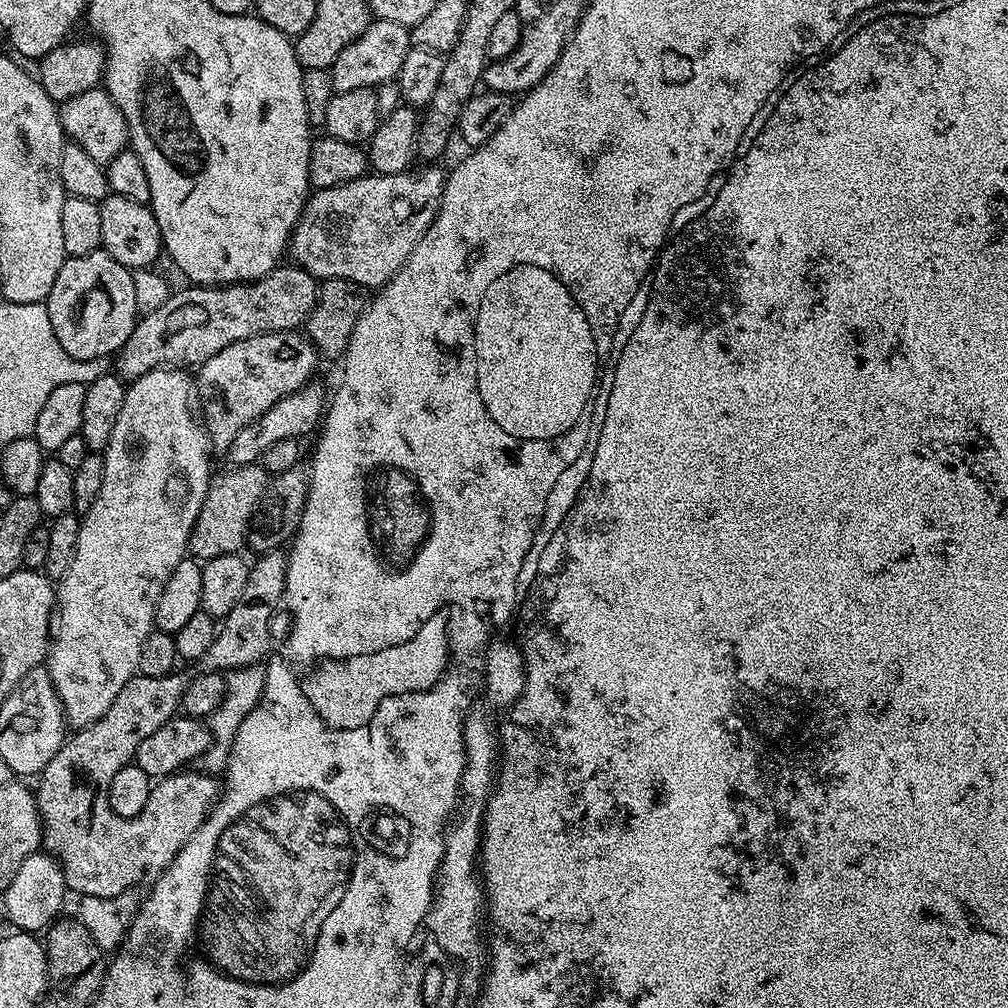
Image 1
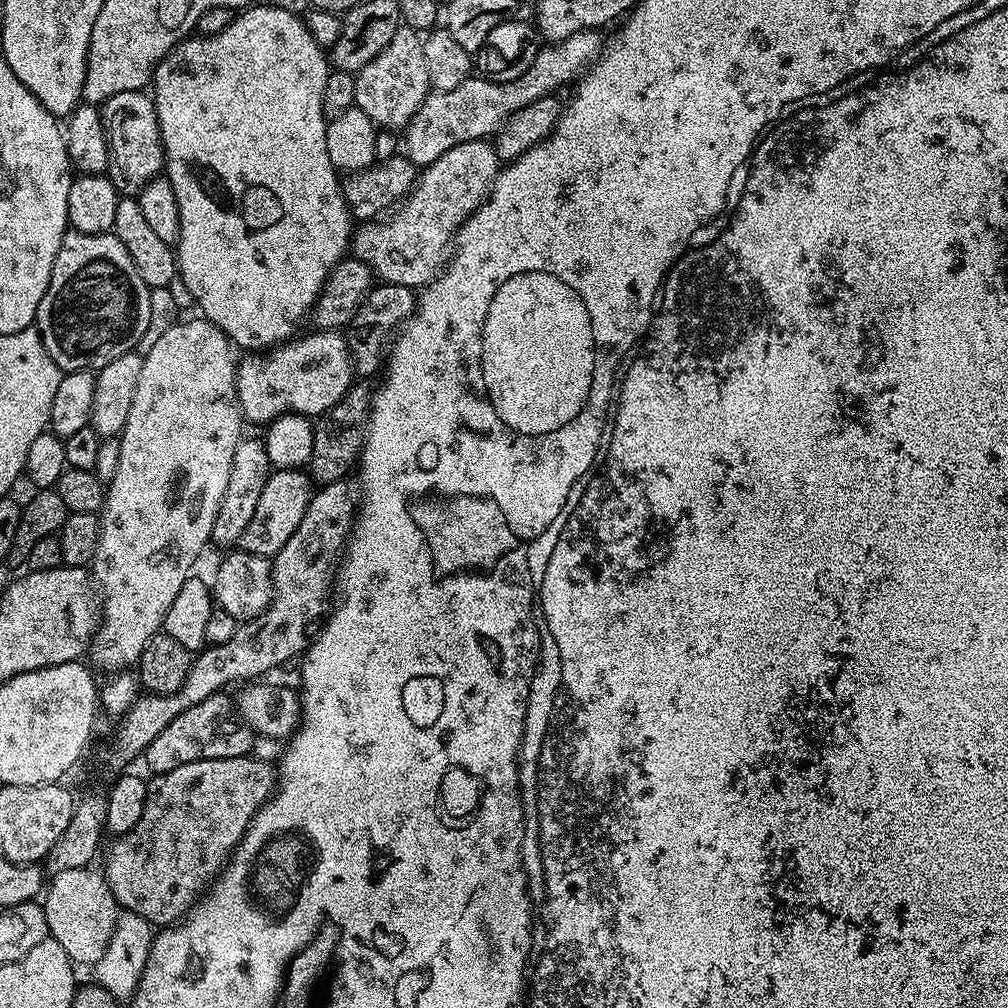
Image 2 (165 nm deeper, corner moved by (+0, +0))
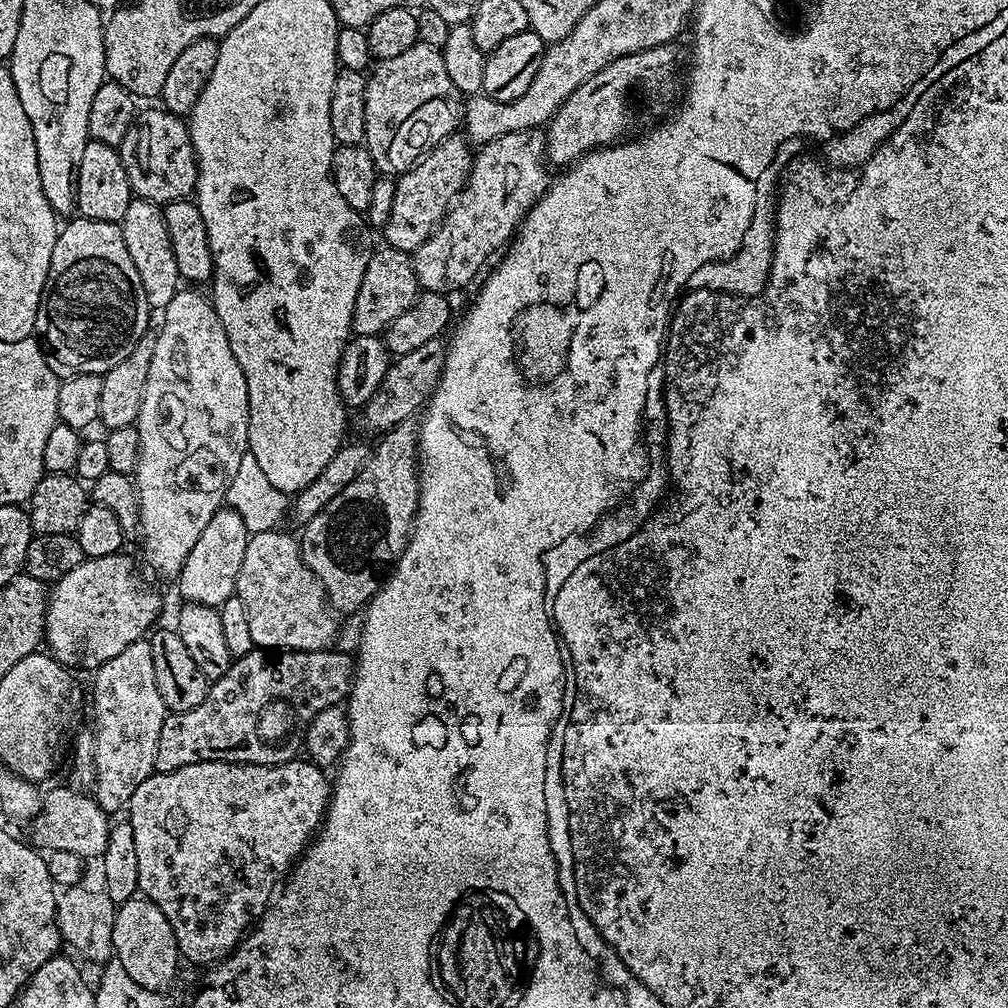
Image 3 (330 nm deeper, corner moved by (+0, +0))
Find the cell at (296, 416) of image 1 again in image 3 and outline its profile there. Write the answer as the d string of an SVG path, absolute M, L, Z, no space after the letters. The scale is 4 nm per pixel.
M222 506L214 518L206 522L206 530L202 530L198 542L194 542L194 550L190 550L190 558L186 558L178 577L180 592L187 603L219 608L226 598L234 595L238 570L242 570L242 558L246 558L249 535L241 514L229 506Z

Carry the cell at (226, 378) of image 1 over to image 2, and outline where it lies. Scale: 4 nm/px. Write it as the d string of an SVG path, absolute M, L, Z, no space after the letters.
M312 330L309 336L297 335L274 348L245 355L236 373L236 393L240 399L240 410L245 421L267 426L278 416L295 414L319 418L330 406L334 406L348 392L354 383L354 361L345 333L340 330Z

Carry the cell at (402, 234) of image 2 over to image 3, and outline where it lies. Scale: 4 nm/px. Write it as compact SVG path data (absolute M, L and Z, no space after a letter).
M539 128L502 134L502 138L494 138L473 155L472 169L468 181L464 183L464 189L456 197L440 225L432 231L430 238L426 238L426 242L422 242L422 246L418 246L415 252L411 253L416 280L423 291L453 294L452 292L458 291L459 288L466 287L479 274L480 267L488 260L488 255L495 248L503 249L511 241L521 220L550 183L544 137L545 133Z

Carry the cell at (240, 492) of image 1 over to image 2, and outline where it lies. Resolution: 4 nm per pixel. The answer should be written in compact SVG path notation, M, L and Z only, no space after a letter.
M281 468L273 471L266 486L262 486L262 498L258 498L258 510L254 510L254 518L250 518L250 526L242 534L238 545L239 551L273 557L286 546L290 534L298 530L298 522L306 514L306 506L312 500L313 481L307 471L295 468Z

